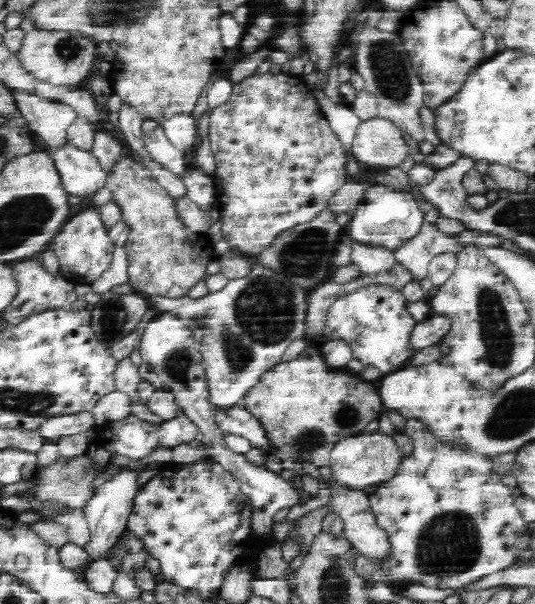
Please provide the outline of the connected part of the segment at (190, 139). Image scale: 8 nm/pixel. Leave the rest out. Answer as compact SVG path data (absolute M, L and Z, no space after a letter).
M179 114L161 124L168 142L182 154L190 151L199 139L195 120L192 115Z

